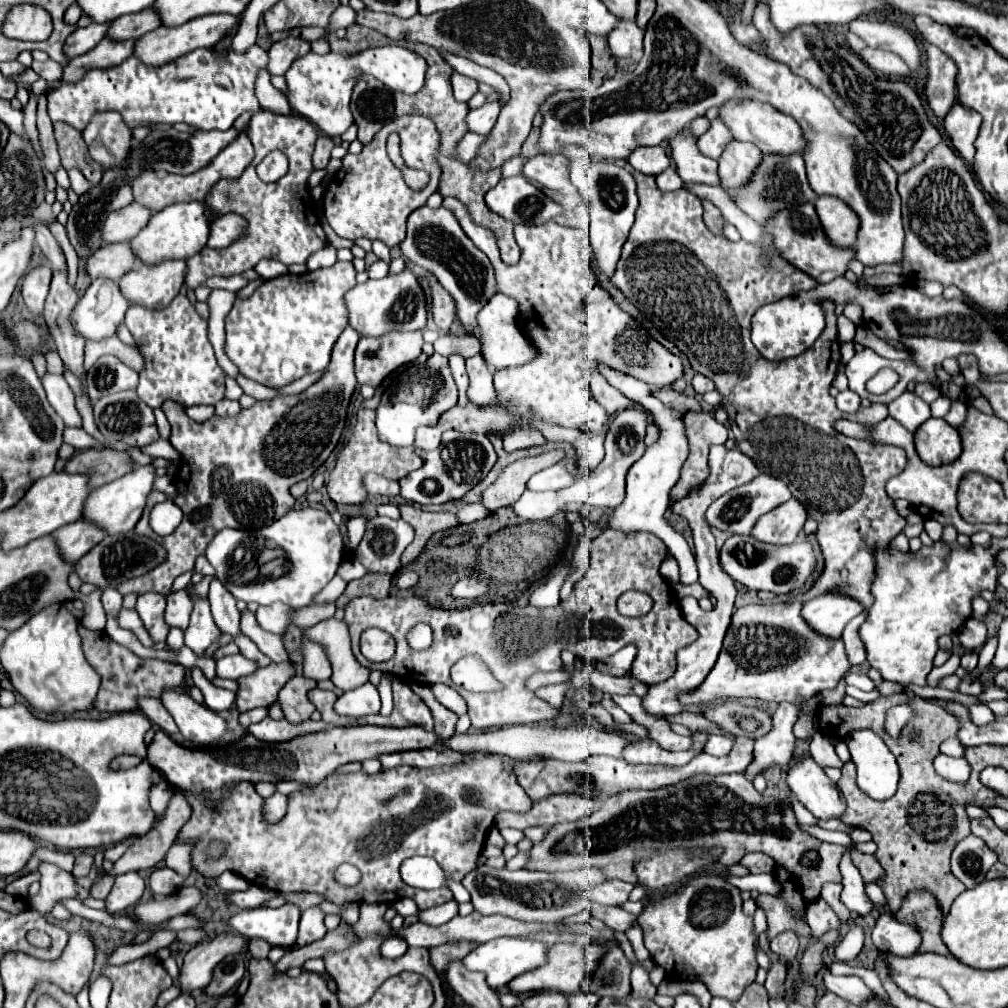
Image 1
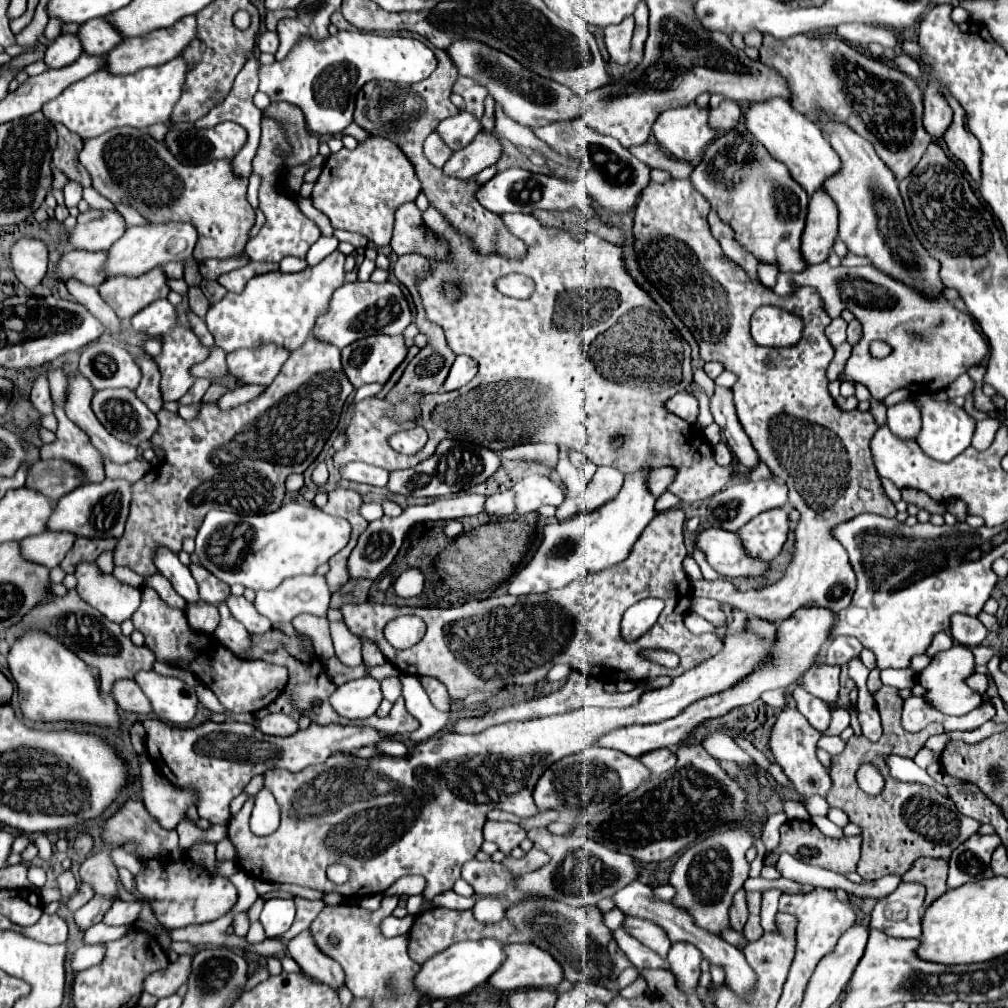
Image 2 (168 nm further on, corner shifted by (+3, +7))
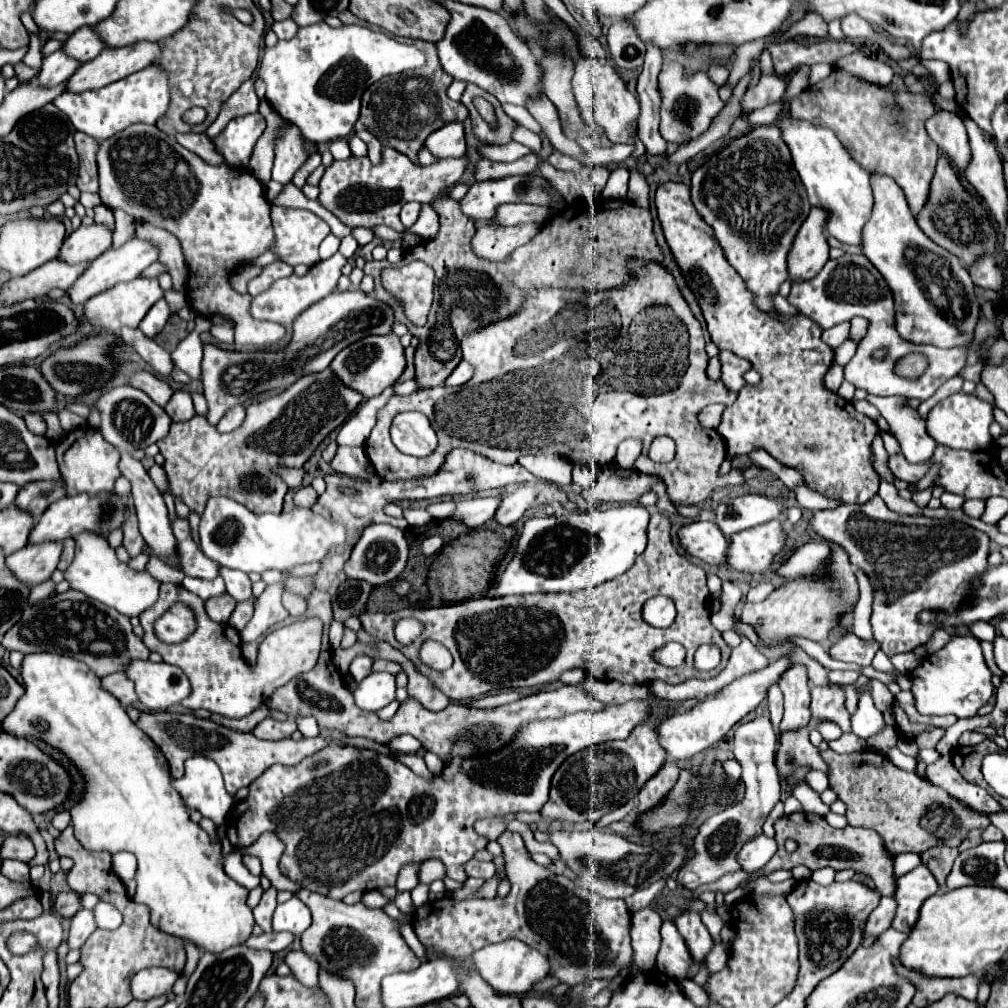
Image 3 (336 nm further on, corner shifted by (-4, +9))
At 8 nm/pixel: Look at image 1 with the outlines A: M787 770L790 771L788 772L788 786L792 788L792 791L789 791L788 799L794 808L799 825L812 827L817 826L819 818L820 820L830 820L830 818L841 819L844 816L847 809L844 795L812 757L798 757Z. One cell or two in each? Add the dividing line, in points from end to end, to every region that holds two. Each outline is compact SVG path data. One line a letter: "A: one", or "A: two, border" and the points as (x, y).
A: two, border (790, 794), (804, 806), (817, 819)

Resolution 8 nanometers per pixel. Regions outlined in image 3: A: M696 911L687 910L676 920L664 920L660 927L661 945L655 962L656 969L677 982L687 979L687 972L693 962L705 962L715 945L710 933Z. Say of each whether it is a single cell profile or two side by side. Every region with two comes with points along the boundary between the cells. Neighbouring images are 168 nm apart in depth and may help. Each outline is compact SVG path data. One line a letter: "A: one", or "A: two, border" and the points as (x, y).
A: two, border (674, 920), (673, 923), (693, 961)

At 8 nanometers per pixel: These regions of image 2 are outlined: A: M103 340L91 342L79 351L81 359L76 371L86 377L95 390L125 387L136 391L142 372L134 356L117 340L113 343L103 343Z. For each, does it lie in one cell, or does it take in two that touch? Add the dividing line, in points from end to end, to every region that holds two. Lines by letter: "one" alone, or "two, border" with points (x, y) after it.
A: one

